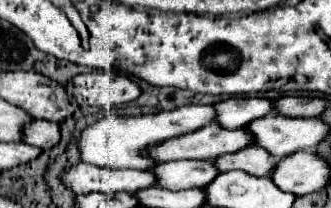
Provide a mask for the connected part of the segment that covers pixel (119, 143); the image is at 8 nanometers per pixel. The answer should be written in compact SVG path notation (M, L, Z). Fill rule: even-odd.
M197 104L181 106L171 112L159 112L151 116L133 116L133 118L117 116L116 111L112 109L105 114L103 120L89 126L81 134L81 156L83 156L83 162L95 164L95 166L147 170L157 166L157 162L151 156L147 156L147 148L157 146L165 140L195 132L197 128L211 124L215 118L217 118L217 110L213 106L197 106Z

